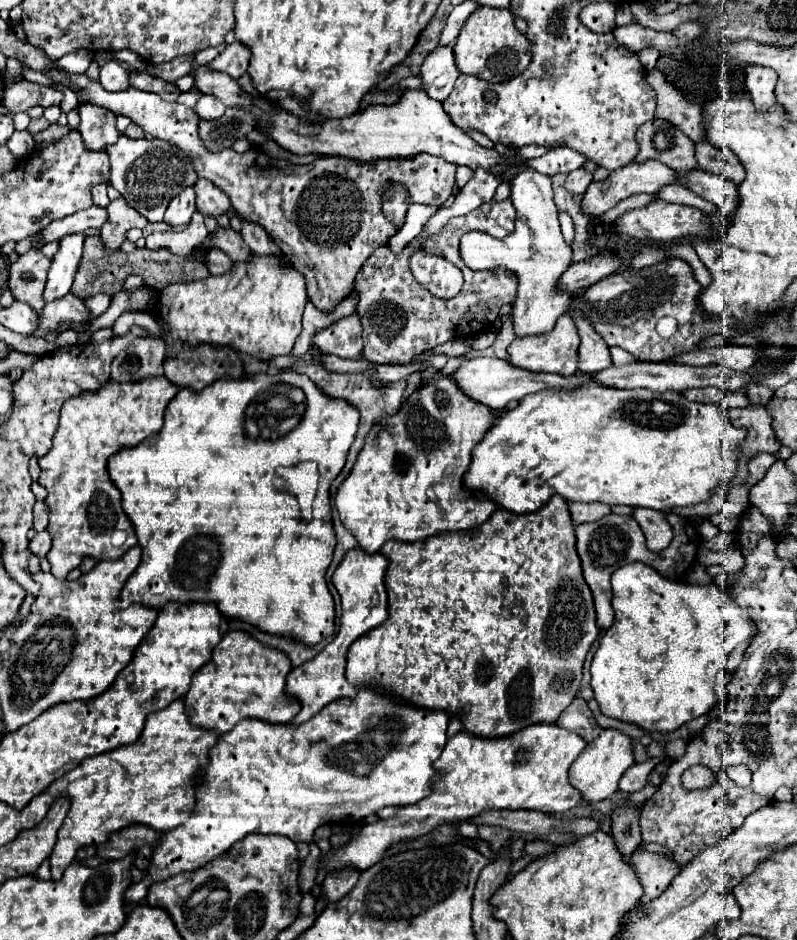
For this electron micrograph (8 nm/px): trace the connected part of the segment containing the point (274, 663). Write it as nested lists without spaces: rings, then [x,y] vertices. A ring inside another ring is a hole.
[[[228,632],[214,648],[212,660],[192,678],[192,686],[184,698],[190,724],[224,734],[244,718],[256,718],[268,724],[290,722],[300,710],[300,704],[284,694],[290,668],[288,656],[280,650],[266,648],[246,632]]]

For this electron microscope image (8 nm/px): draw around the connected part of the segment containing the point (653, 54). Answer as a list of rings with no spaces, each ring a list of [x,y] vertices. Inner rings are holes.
[[[648,46],[648,48],[644,48],[644,50],[638,52],[638,58],[640,58],[640,62],[642,62],[642,66],[646,70],[652,70],[656,66],[658,56],[660,56],[660,52],[656,48],[652,48],[652,46]]]

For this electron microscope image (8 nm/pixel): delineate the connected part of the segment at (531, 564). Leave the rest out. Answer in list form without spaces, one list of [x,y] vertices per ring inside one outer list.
[[[552,496],[540,510],[532,514],[512,514],[504,508],[498,508],[484,524],[474,530],[466,532],[448,532],[442,536],[432,536],[422,542],[414,544],[400,544],[396,540],[386,542],[380,548],[382,556],[388,558],[386,568],[386,592],[388,592],[388,620],[378,628],[360,636],[348,650],[348,664],[346,664],[346,678],[356,688],[378,688],[384,694],[408,702],[416,708],[428,710],[442,710],[448,716],[456,716],[462,722],[464,732],[476,734],[478,738],[504,738],[512,736],[526,726],[536,722],[554,722],[558,720],[560,712],[578,696],[580,680],[582,680],[582,666],[586,652],[598,638],[600,630],[596,626],[596,612],[592,592],[582,576],[580,558],[576,554],[576,536],[574,524],[568,518],[568,502],[560,496]]]

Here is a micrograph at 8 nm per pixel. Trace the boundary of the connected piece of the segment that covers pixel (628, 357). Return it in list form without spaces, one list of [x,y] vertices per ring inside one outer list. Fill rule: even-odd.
[[[610,348],[610,354],[612,354],[612,363],[616,364],[616,366],[630,364],[630,362],[638,362],[630,352],[626,352],[622,348]]]

